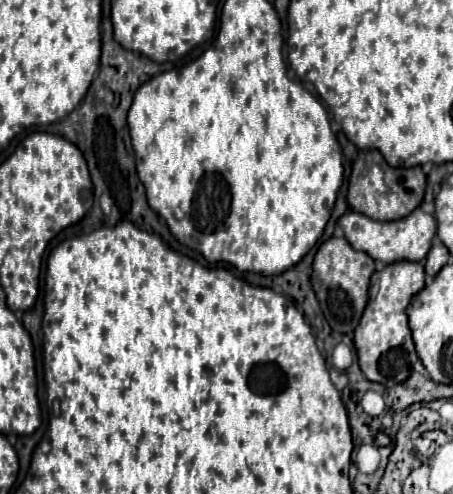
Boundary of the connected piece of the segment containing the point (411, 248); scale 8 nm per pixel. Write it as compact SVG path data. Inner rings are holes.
M416 209L412 211L412 215L390 223L374 221L362 213L348 211L346 215L340 217L338 223L344 231L344 237L354 249L368 253L374 261L380 261L384 265L390 265L396 261L424 261L432 247L432 239L436 235L436 219L424 213L422 209Z

